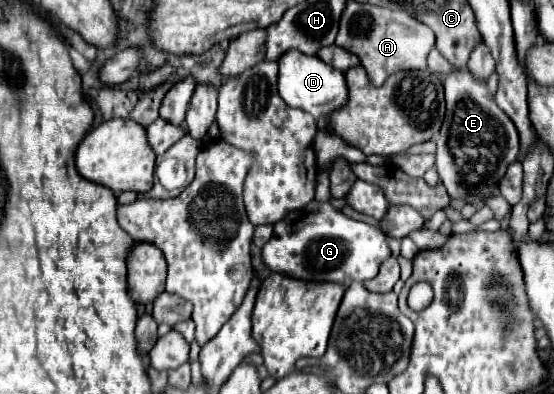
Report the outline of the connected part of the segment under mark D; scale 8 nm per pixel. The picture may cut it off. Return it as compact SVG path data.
M288 51L278 59L278 93L286 105L310 113L316 121L330 119L330 115L348 105L348 85L344 73L326 65L316 55L308 57L300 51Z

